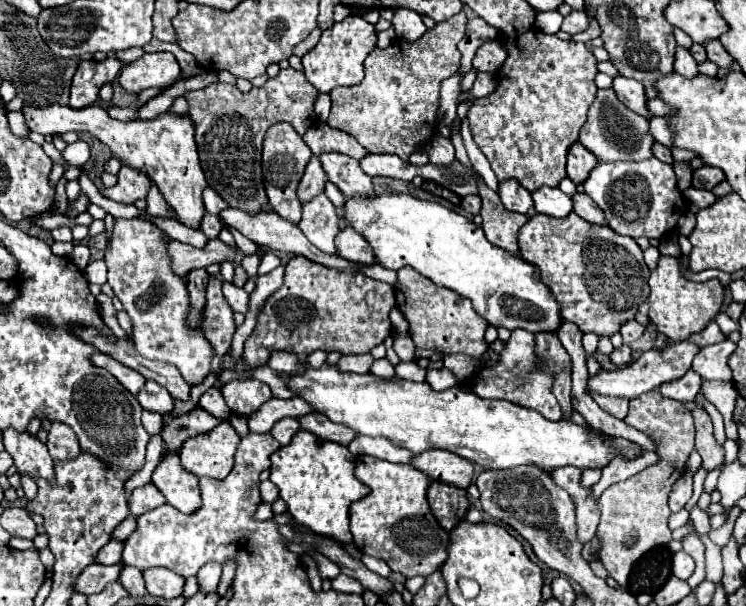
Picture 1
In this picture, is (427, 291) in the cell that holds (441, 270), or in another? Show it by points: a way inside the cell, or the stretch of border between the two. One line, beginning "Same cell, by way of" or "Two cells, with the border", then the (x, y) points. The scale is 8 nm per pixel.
Two cells, with the border (397, 272), (405, 266), (410, 266), (419, 274), (425, 276), (425, 278), (430, 278), (433, 284), (448, 288), (468, 298), (478, 314)

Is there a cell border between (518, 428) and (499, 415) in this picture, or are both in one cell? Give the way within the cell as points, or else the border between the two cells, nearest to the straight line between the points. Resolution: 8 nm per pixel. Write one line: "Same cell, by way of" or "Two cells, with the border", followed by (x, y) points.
Same cell, by way of (510, 420)

